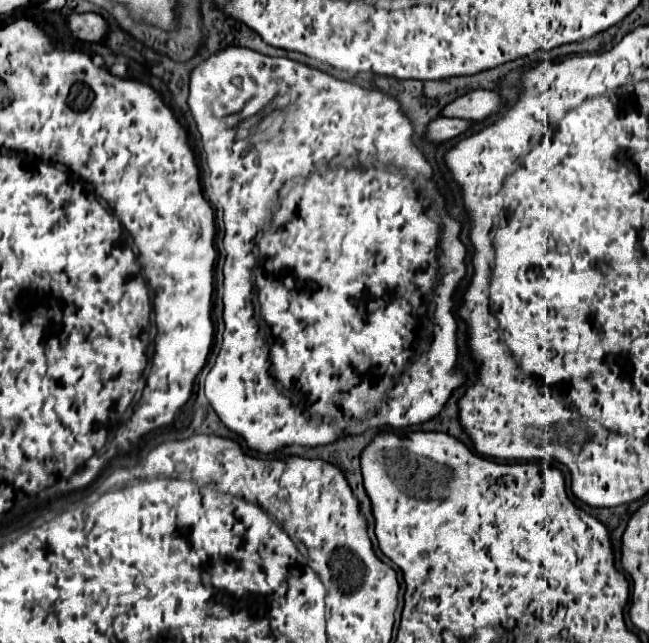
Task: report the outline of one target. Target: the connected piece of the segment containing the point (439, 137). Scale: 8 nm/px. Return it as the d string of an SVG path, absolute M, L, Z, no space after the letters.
M436 118L434 122L430 122L426 136L432 142L444 142L444 140L450 140L454 136L460 136L470 126L472 126L472 122L464 120L464 118Z

